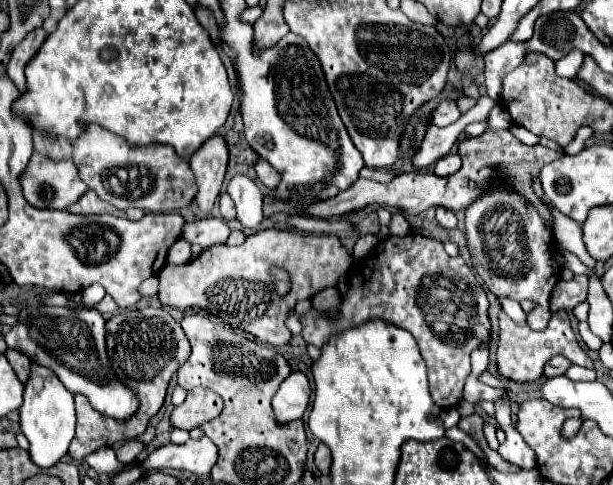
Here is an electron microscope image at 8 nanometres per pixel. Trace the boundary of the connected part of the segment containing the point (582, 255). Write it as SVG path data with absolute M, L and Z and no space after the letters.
M551 207L551 223L553 223L553 235L555 241L569 253L577 255L587 267L595 267L595 261L589 257L585 243L581 239L581 227L573 223L569 217L559 213L555 207Z

